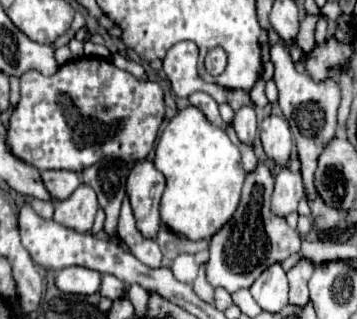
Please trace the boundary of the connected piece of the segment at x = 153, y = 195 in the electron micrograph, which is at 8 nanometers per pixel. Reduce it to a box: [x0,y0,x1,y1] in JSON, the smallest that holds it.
[127,160,165,238]

